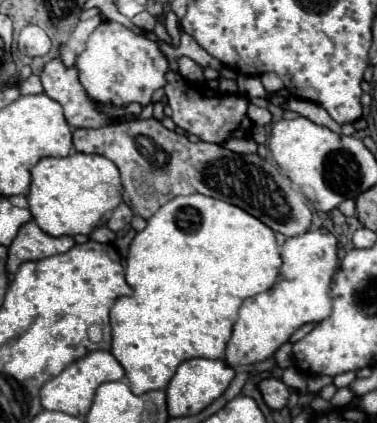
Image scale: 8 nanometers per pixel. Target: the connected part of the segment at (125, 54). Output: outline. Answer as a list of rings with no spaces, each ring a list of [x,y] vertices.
[[[104,22],[90,34],[86,50],[76,58],[76,66],[80,70],[82,86],[98,102],[112,102],[114,106],[140,102],[146,106],[152,102],[154,90],[162,88],[166,82],[164,74],[168,70],[168,60],[158,44],[146,36],[134,34],[122,24]]]

